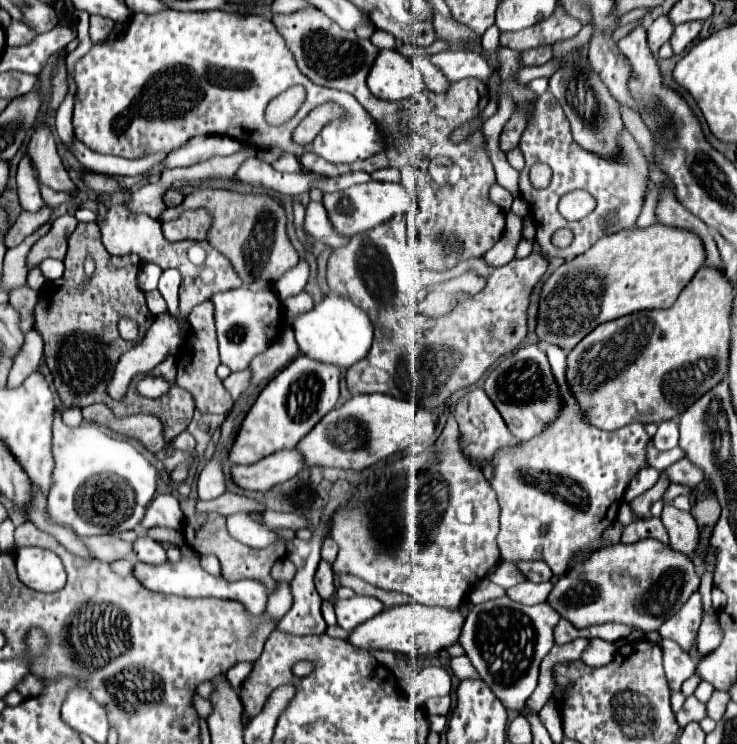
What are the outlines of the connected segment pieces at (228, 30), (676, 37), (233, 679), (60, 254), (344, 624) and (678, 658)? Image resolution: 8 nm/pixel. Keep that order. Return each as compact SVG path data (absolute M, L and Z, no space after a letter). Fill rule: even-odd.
M160 11L160 13L134 13L128 21L124 33L112 43L94 43L92 49L76 61L72 71L76 83L74 101L74 137L88 149L104 155L118 155L126 159L140 159L152 153L170 155L180 145L196 135L226 135L238 139L256 149L278 147L284 153L302 157L304 153L314 153L330 163L354 163L358 159L368 159L378 153L378 127L364 107L350 95L336 89L320 87L312 83L292 59L284 39L272 23L256 15L238 15L232 11L208 11L208 13L180 13L180 11ZM292 85L302 85L306 89L304 113L296 113L286 125L272 127L264 121L264 109L268 101ZM332 101L340 103L348 111L348 119L328 123L306 147L292 143L292 131L296 125L320 103Z
M692 21L692 23L682 23L682 25L676 25L674 29L674 35L670 37L670 45L674 49L674 53L682 53L700 33L702 29L702 23L700 21Z
M238 663L238 665L234 665L234 667L230 667L228 669L228 673L226 673L226 677L228 677L228 681L232 683L232 687L236 689L236 687L240 687L240 683L242 683L242 679L248 675L248 671L252 669L252 665L250 663Z
M62 215L54 221L54 225L50 227L48 235L42 237L42 241L36 241L30 255L28 255L28 269L36 263L40 263L46 257L56 257L56 259L64 259L66 255L66 243L70 233L76 229L76 217L74 215Z
M352 597L352 599L336 599L334 601L338 625L346 631L354 631L360 623L376 617L384 611L384 605L374 597Z
M664 639L660 647L664 651L664 671L666 671L670 689L680 691L682 683L694 675L696 661L686 651L682 651L682 647L672 639Z

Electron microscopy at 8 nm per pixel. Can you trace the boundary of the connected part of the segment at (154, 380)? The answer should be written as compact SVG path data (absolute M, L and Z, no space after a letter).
M146 375L144 379L140 379L138 385L136 385L138 395L152 397L152 399L166 395L168 389L170 389L170 383L166 379L162 379L162 377L150 377L150 375Z

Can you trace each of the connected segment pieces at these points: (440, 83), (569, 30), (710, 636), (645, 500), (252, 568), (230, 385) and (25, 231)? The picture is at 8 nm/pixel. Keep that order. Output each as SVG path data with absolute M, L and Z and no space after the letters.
M414 57L412 61L416 63L416 67L420 67L420 73L424 75L424 81L426 81L426 85L428 85L430 91L434 91L438 95L448 91L450 81L446 79L446 75L436 65L432 65L426 57Z
M558 1L554 13L548 19L544 19L528 29L516 31L516 33L500 33L500 41L502 41L502 45L510 45L516 51L528 51L534 47L554 45L556 41L570 39L580 29L582 29L582 23L578 19L574 19L572 15L568 15Z
M710 609L708 615L704 615L702 625L698 629L698 655L704 655L704 651L712 651L716 643L720 641L720 633L716 631L716 611Z
M660 473L658 483L656 483L650 491L646 491L644 495L636 497L634 501L630 501L630 509L632 509L632 513L634 513L638 519L646 517L646 515L650 513L652 503L660 501L660 497L664 495L664 491L666 491L666 487L668 487L668 485L670 485L670 483L668 483L668 479L664 479L664 473Z
M180 497L180 507L184 511L184 539L186 543L198 551L200 555L204 553L214 553L220 559L220 567L222 567L222 577L226 581L240 581L240 579L264 579L264 583L268 583L268 591L272 591L272 587L276 585L276 581L270 577L270 569L274 565L274 561L286 557L286 539L292 539L296 533L292 529L278 529L278 541L264 547L264 549L252 549L240 541L236 541L228 529L226 529L226 517L218 515L218 513L200 513L196 509L198 499L196 497Z
M244 369L244 371L240 371L240 373L230 373L230 375L224 379L224 387L226 387L226 391L230 393L232 399L238 399L238 397L240 397L240 393L248 387L248 379L250 379L248 369Z
M46 205L40 213L22 211L20 217L16 219L16 223L10 227L6 239L4 239L4 241L6 241L6 247L12 249L12 247L16 247L18 243L22 243L28 235L32 235L36 229L40 229L40 227L48 221L50 213L52 213L52 209L50 209L48 205Z

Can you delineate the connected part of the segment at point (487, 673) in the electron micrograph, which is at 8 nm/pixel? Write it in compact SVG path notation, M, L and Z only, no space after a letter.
M510 597L474 605L466 615L460 645L480 673L480 679L488 683L488 687L502 701L504 707L522 711L524 701L536 689L538 667L544 655L554 645L554 627L558 621L560 615L550 607L550 603L528 607L512 601Z

